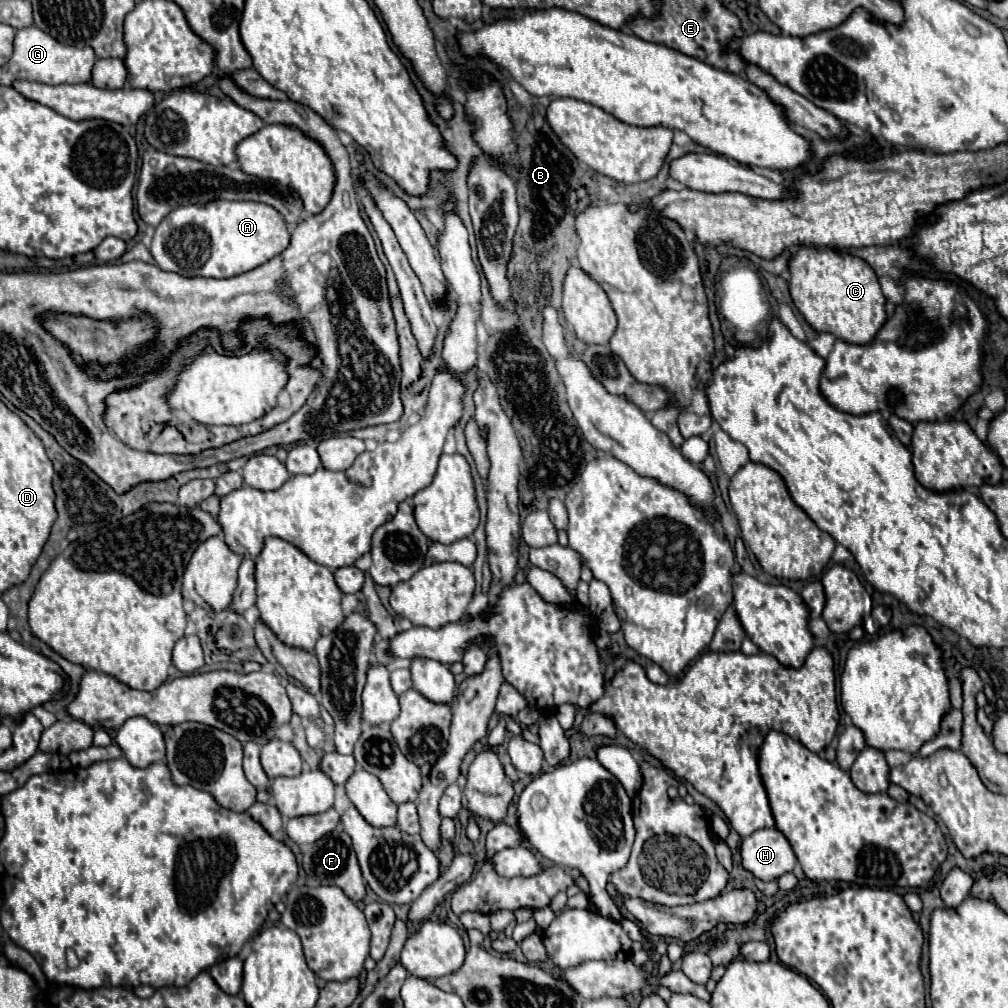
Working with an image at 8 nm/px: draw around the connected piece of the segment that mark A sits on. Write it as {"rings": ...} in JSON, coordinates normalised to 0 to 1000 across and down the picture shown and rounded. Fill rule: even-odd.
{"rings":[[[206,200],[200,204],[179,204],[169,210],[151,236],[149,252],[157,266],[187,276],[230,276],[248,270],[276,254],[288,242],[282,216],[270,204],[258,200]]]}

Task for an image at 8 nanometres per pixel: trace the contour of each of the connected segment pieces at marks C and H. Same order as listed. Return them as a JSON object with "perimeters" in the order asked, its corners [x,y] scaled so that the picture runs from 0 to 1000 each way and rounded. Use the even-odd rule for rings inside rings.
{"perimeters":[[[[794,244],[782,262],[784,294],[810,329],[823,329],[845,341],[859,341],[879,317],[879,296],[867,268],[851,254],[825,246]]],[[[750,823],[734,837],[736,857],[754,873],[770,873],[774,867],[786,865],[790,847],[774,823]]]]}

